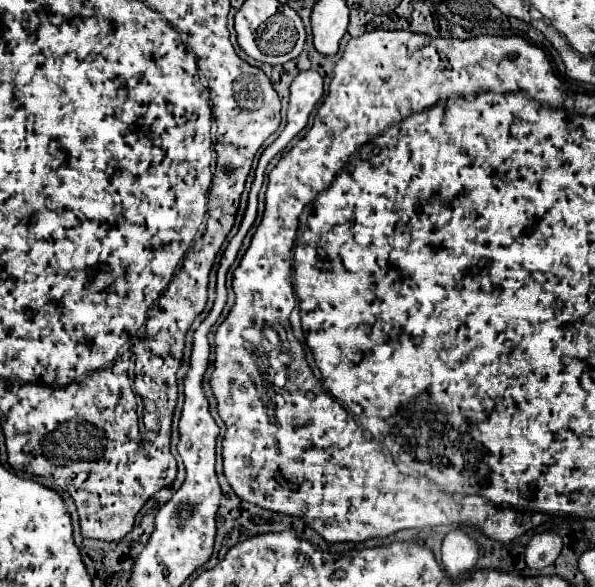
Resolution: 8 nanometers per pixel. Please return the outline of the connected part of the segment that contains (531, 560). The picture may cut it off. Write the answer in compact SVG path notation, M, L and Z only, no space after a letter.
M538 532L529 541L525 552L525 562L530 569L540 570L554 564L554 560L560 556L562 550L562 538L552 532Z

